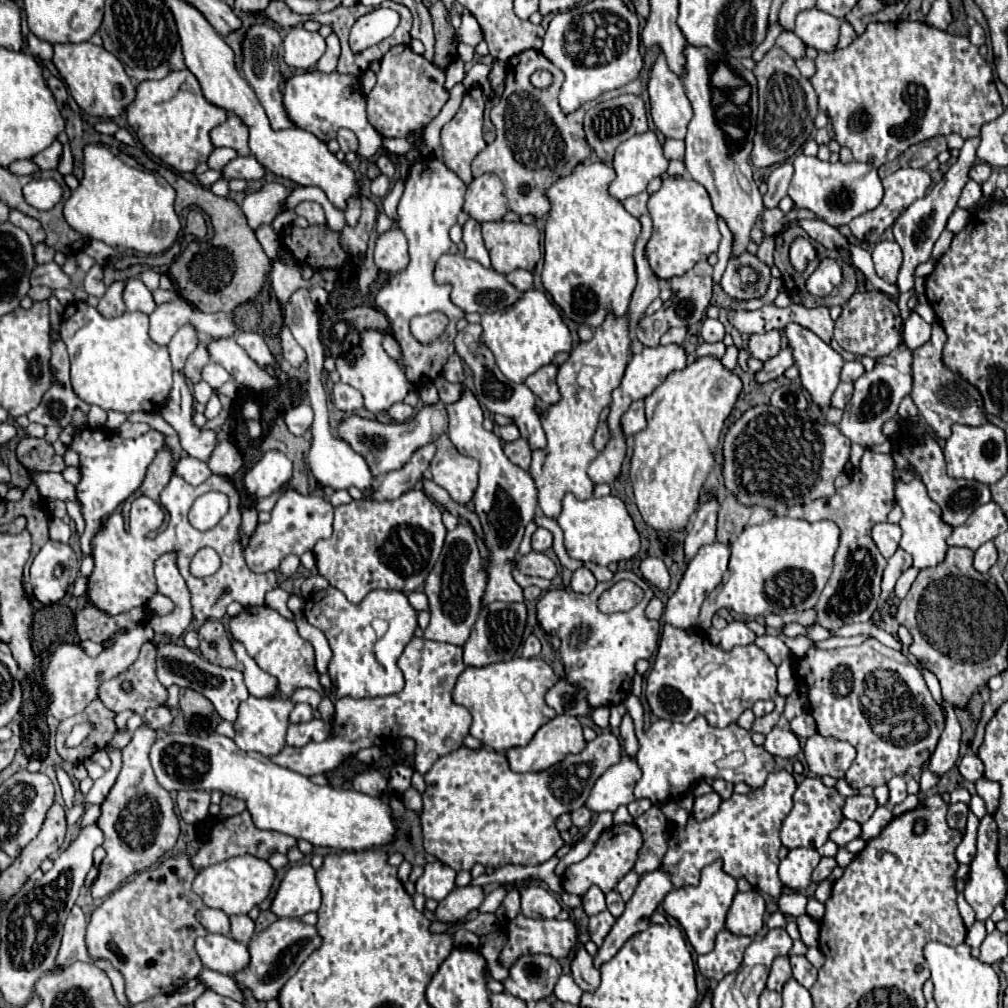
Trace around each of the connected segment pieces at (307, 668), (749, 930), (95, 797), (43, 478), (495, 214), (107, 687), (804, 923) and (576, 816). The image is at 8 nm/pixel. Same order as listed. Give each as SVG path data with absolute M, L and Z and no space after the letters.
M267 605L245 607L239 615L235 615L231 619L231 635L245 645L247 653L255 659L255 663L263 671L267 671L269 675L273 675L277 679L281 699L291 699L291 695L301 687L315 689L323 697L321 699L323 721L331 723L331 719L335 715L335 707L333 707L333 703L329 701L327 693L323 691L323 687L319 683L319 673L315 669L315 649L307 639L303 639L299 635L297 625L295 625L293 619L285 619L279 611L275 611Z
M757 889L737 893L729 909L729 931L735 935L757 935L763 929L765 901Z
M107 747L107 753L109 753L113 765L111 765L111 769L109 769L101 779L97 779L97 781L93 783L91 791L85 795L85 799L87 799L89 803L97 803L97 805L101 805L101 803L105 801L109 789L113 787L117 775L119 775L119 769L121 769L121 753L119 753L117 749L111 749L111 747Z
M31 471L31 481L41 491L45 500L62 500L77 502L75 487L63 479L61 473L47 473L47 471Z
M485 173L473 179L465 193L463 211L479 223L501 221L507 213L507 199L501 179L493 173Z
M145 643L141 647L139 659L127 669L127 673L123 673L117 679L111 679L107 683L101 685L99 689L99 699L103 701L103 705L115 713L131 709L139 715L143 715L149 707L161 707L165 705L167 699L167 689L161 687L161 683L157 683L157 677L153 675L153 655L155 655L155 645L153 643Z
M807 913L795 917L797 929L801 933L801 941L807 947L817 947L817 939L819 939L819 923L815 919L811 919Z
M581 807L581 809L577 809L577 811L571 813L571 819L573 819L573 825L587 827L591 823L591 811L587 807Z

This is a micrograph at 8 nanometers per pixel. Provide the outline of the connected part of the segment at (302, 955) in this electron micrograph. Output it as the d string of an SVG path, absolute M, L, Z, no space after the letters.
M277 919L269 929L261 931L255 939L249 943L251 963L239 971L235 977L239 983L243 983L247 989L253 991L253 995L259 1001L269 1001L279 995L285 981L303 965L303 961L321 947L321 935L315 925L307 925L297 919Z

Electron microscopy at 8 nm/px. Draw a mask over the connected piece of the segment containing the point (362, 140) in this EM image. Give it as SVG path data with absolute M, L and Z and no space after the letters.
M305 71L293 75L283 91L283 105L291 117L291 121L321 141L329 141L337 135L341 127L347 127L355 131L359 139L359 155L361 157L373 157L375 151L381 147L381 135L371 127L367 121L365 111L365 97L359 89L359 81L353 75L341 75L341 73L321 73L321 71Z

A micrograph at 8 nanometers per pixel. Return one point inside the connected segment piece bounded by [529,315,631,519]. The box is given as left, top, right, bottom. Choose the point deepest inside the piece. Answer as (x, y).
(561, 467)

